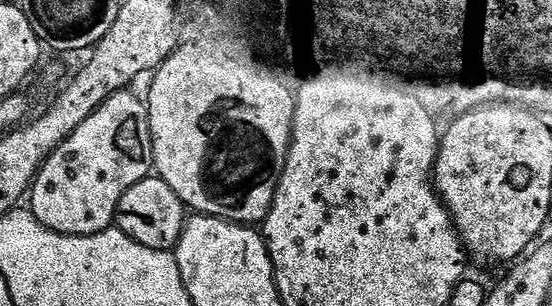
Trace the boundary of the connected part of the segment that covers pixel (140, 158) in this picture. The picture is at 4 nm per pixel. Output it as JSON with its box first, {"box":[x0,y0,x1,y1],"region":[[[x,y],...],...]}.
{"box":[29,90,154,236],"region":[[[131,90],[114,92],[47,157],[29,189],[29,211],[41,226],[54,232],[70,236],[97,234],[114,225],[115,211],[125,190],[147,179],[154,167],[146,103]]]}

